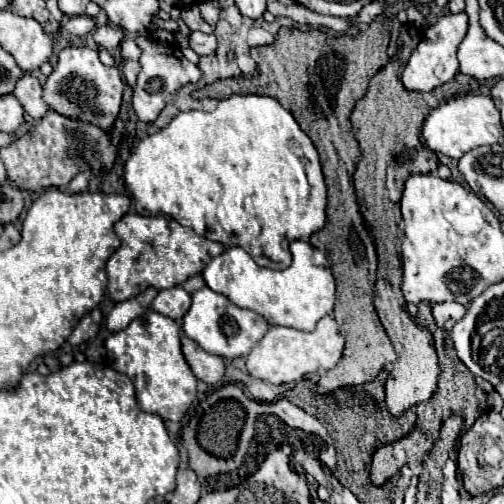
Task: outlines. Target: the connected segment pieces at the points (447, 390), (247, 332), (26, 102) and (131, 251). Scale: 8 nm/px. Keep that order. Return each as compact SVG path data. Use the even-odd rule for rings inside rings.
M426 302L418 304L416 318L418 318L418 324L428 328L434 336L434 347L438 360L440 360L440 378L438 378L437 390L431 399L417 405L417 421L413 431L406 437L394 442L394 444L384 444L374 452L374 458L372 458L372 464L370 464L370 478L372 478L372 484L376 484L376 486L382 486L402 466L417 466L423 463L426 455L432 449L434 441L439 438L439 431L442 426L441 419L446 419L452 414L460 414L464 418L463 433L465 433L482 412L480 410L482 400L478 400L482 390L476 386L470 370L458 360L458 356L452 348L452 340L448 340L448 332L436 326L436 322L432 318L432 308ZM476 394L478 394L478 398L476 398Z
M208 286L192 294L192 306L182 318L182 330L190 340L194 340L206 352L228 358L228 360L238 356L248 356L248 352L268 332L268 328L270 324L266 322L264 316L246 308L238 308L226 296L210 290Z
M24 74L22 80L18 80L14 96L22 104L22 108L34 118L40 120L48 112L48 104L42 100L42 86L32 74Z
M128 212L114 224L114 232L122 242L106 262L108 292L114 302L134 298L150 286L162 290L184 284L190 276L200 274L214 256L224 252L220 242L198 236L192 228L164 216L140 216L136 212Z

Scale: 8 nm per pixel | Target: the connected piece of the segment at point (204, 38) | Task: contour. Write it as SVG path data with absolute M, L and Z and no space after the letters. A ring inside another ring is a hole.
M192 32L190 34L190 48L198 52L200 56L212 54L216 50L216 36L214 34L204 34L204 32Z

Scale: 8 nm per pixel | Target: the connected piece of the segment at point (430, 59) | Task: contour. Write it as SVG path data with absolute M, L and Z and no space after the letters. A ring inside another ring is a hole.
M464 12L458 14L444 14L438 18L436 24L432 24L426 32L424 42L420 42L416 46L416 50L412 52L404 72L402 72L402 84L408 90L420 90L420 92L432 92L434 88L442 86L444 82L452 80L458 72L458 58L456 58L456 50L460 46L460 42L464 40L468 30L468 16Z

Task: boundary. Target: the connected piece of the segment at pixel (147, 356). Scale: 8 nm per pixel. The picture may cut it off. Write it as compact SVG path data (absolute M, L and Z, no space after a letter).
M154 310L132 320L124 330L114 332L106 340L106 348L114 354L114 368L126 374L134 388L138 406L144 412L158 414L162 420L180 422L196 398L196 376L186 364L180 348L180 326Z

